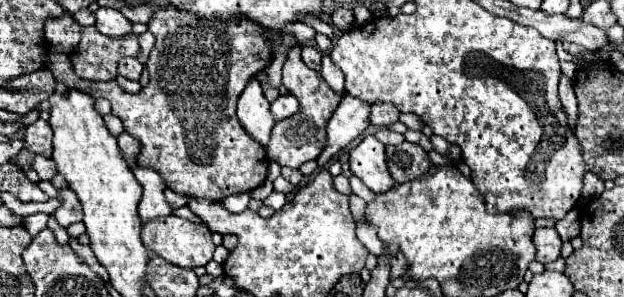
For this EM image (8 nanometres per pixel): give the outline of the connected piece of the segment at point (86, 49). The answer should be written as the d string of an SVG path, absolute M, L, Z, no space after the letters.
M85 26L81 34L81 44L69 56L75 74L85 80L115 80L119 60L139 52L137 34L109 38L97 32L95 26Z

